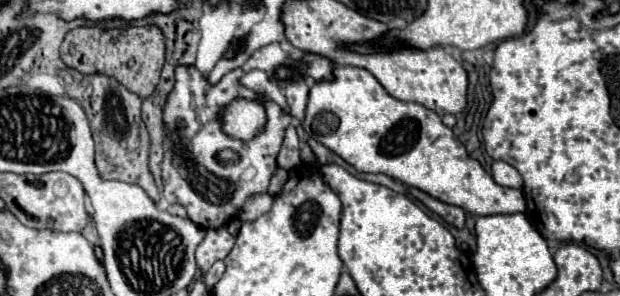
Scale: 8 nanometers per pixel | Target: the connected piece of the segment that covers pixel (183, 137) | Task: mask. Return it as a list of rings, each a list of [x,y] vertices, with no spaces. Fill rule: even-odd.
[[[278,43],[264,45],[256,49],[242,67],[226,73],[214,87],[208,85],[208,81],[196,71],[196,67],[176,67],[176,85],[168,95],[168,103],[164,107],[164,121],[168,125],[168,135],[172,135],[172,145],[166,147],[162,161],[162,181],[164,181],[162,195],[168,203],[184,205],[188,217],[196,225],[204,229],[222,227],[240,213],[248,197],[268,191],[270,179],[278,167],[276,157],[282,147],[284,131],[290,125],[292,117],[284,113],[282,107],[276,105],[272,99],[260,97],[254,91],[244,89],[238,83],[238,79],[252,69],[272,73],[278,65],[284,65],[286,61],[288,55],[280,49]],[[236,97],[246,99],[260,97],[268,113],[266,129],[250,141],[226,137],[220,129],[218,111]],[[244,173],[250,173],[250,179],[244,177]]]

